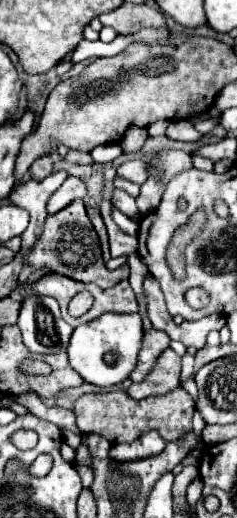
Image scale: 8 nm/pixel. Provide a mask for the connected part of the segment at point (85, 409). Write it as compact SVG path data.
M176 388L164 396L152 396L152 398L144 398L144 400L134 400L124 390L102 392L102 394L84 394L74 402L74 414L76 414L76 424L78 424L80 432L84 432L84 434L96 432L112 444L132 442L142 432L146 432L146 428L158 430L165 441L176 441L192 430L194 398L184 388Z

